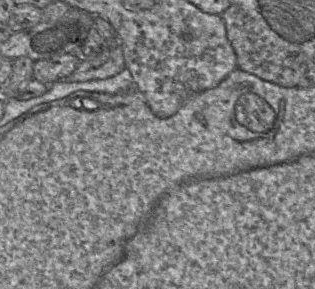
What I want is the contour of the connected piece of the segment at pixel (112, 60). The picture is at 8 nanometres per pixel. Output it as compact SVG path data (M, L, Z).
M111 43L108 48L96 56L80 61L76 69L67 77L60 79L66 81L83 82L95 79L102 79L113 76L125 68L125 59L121 46L118 43Z

